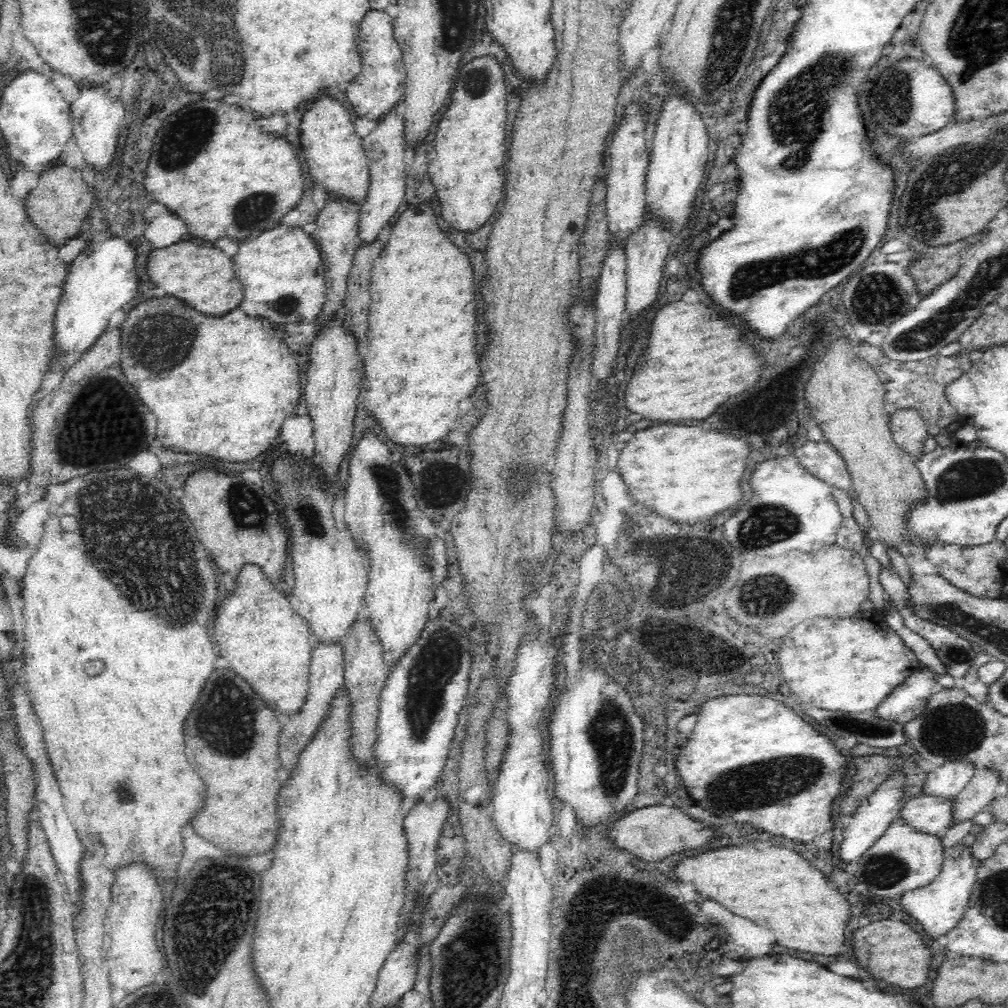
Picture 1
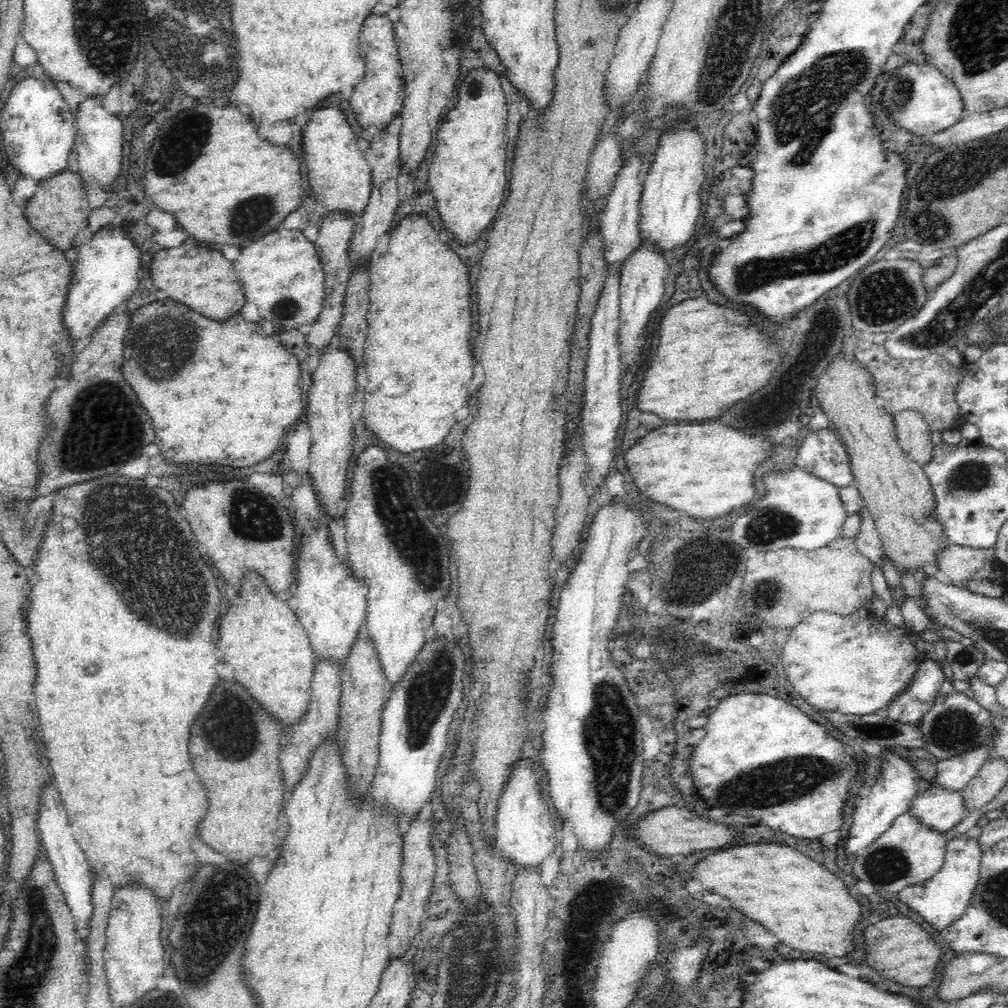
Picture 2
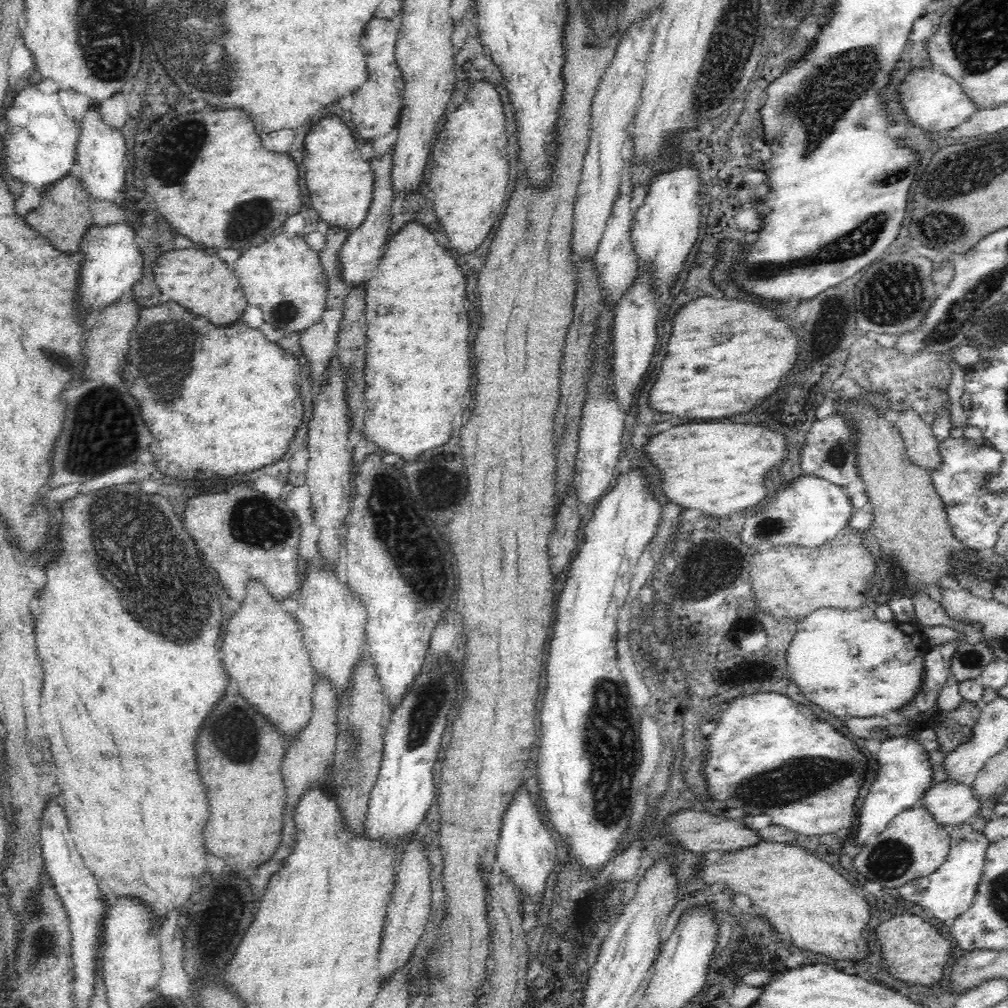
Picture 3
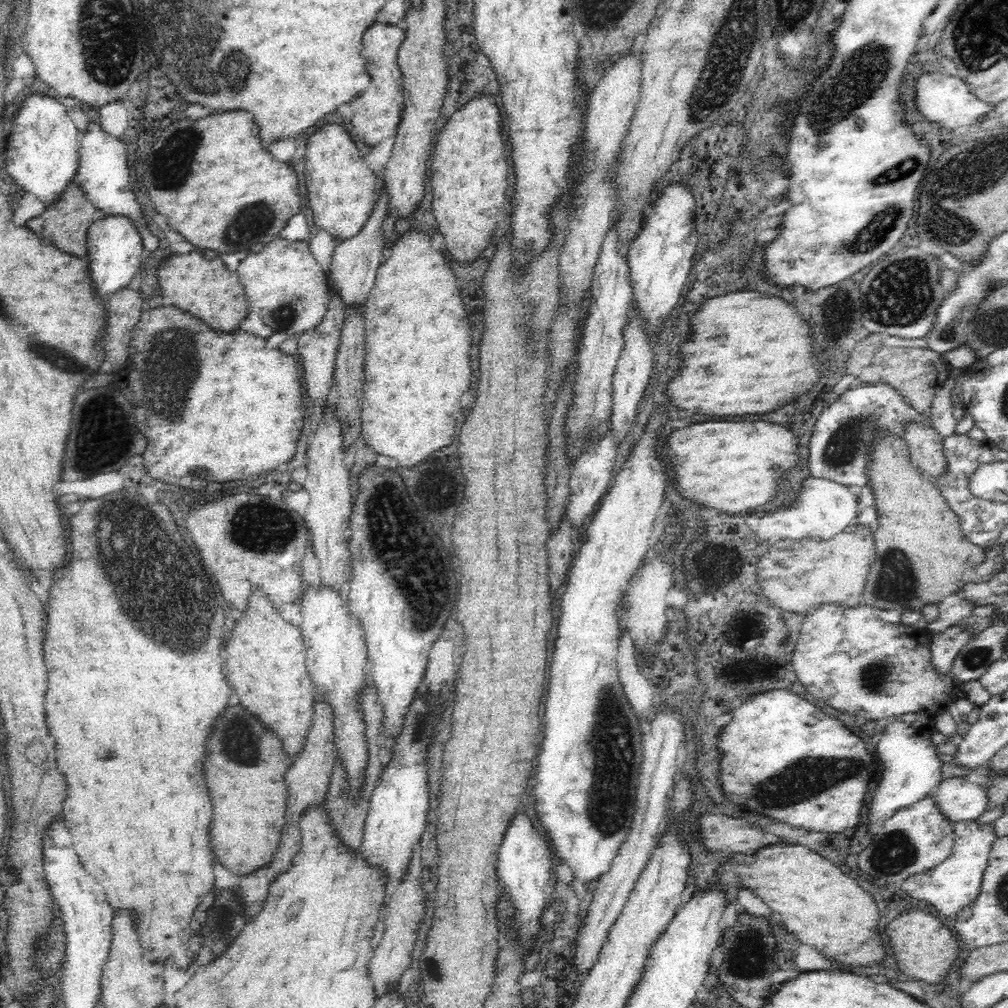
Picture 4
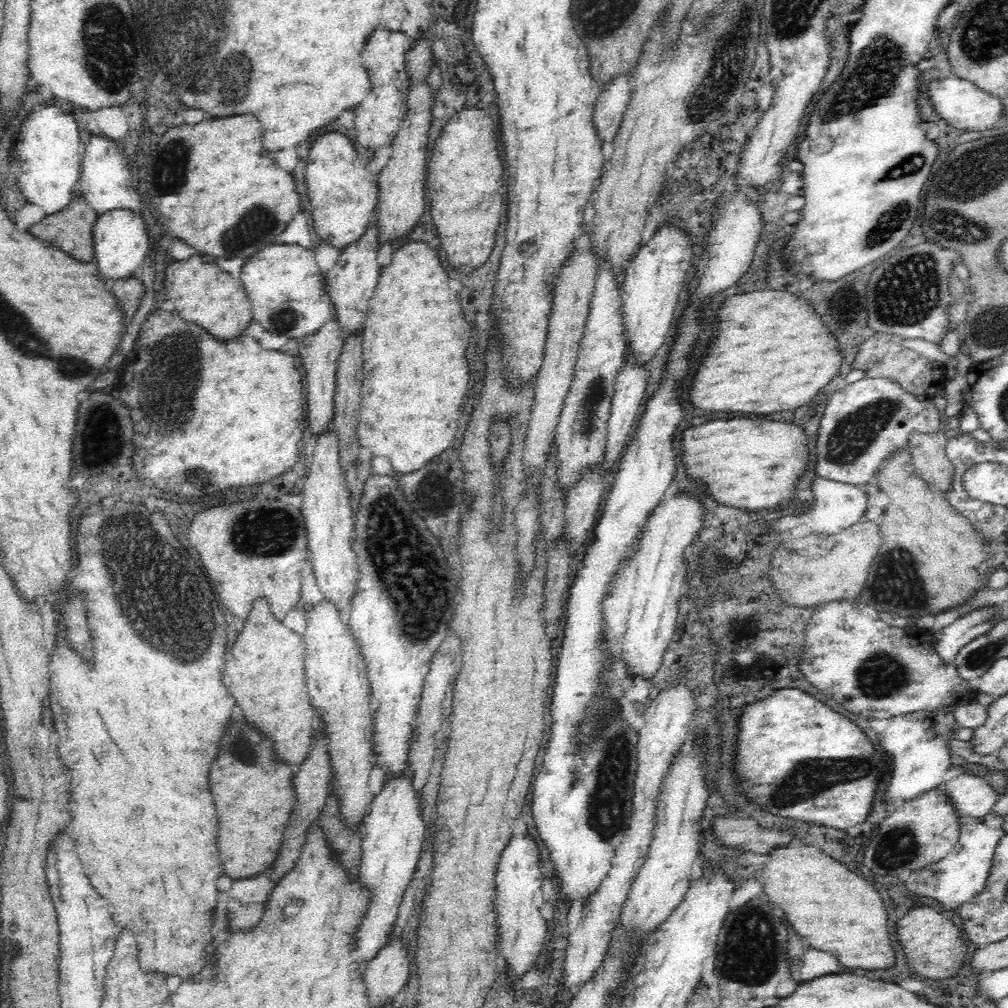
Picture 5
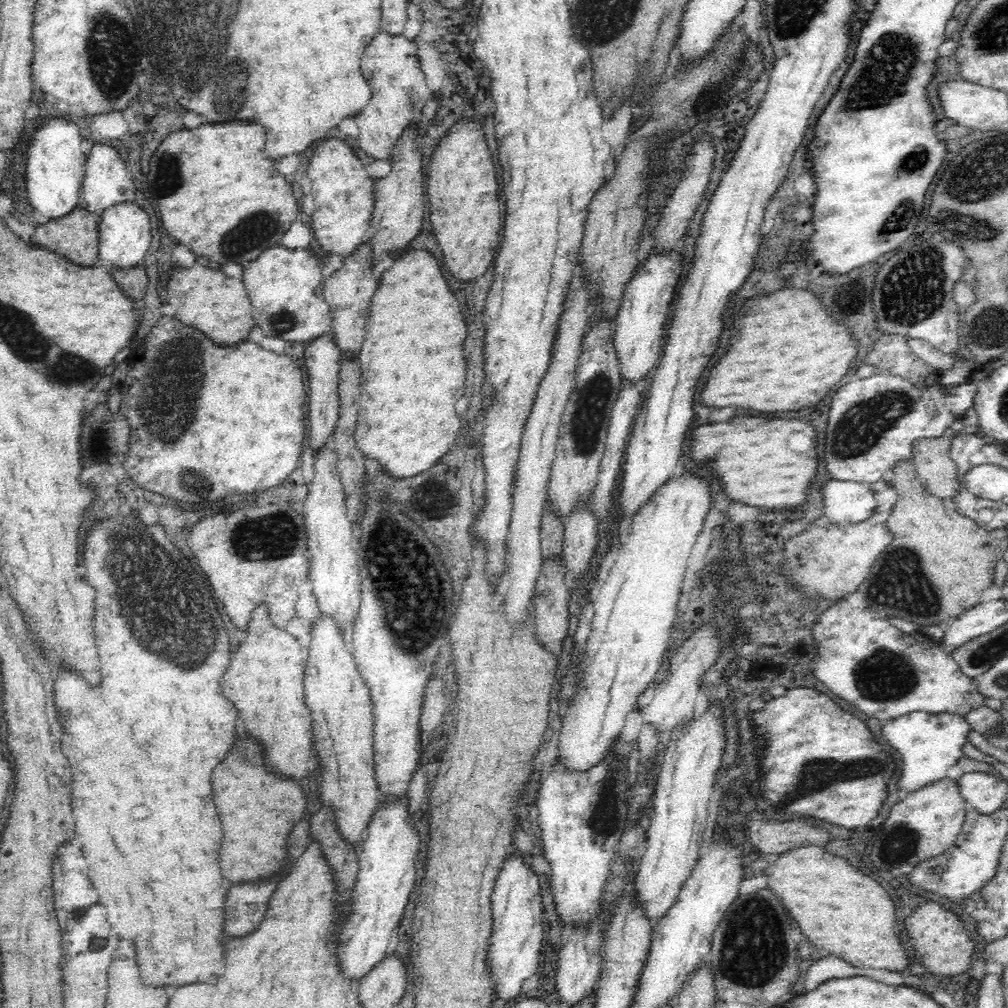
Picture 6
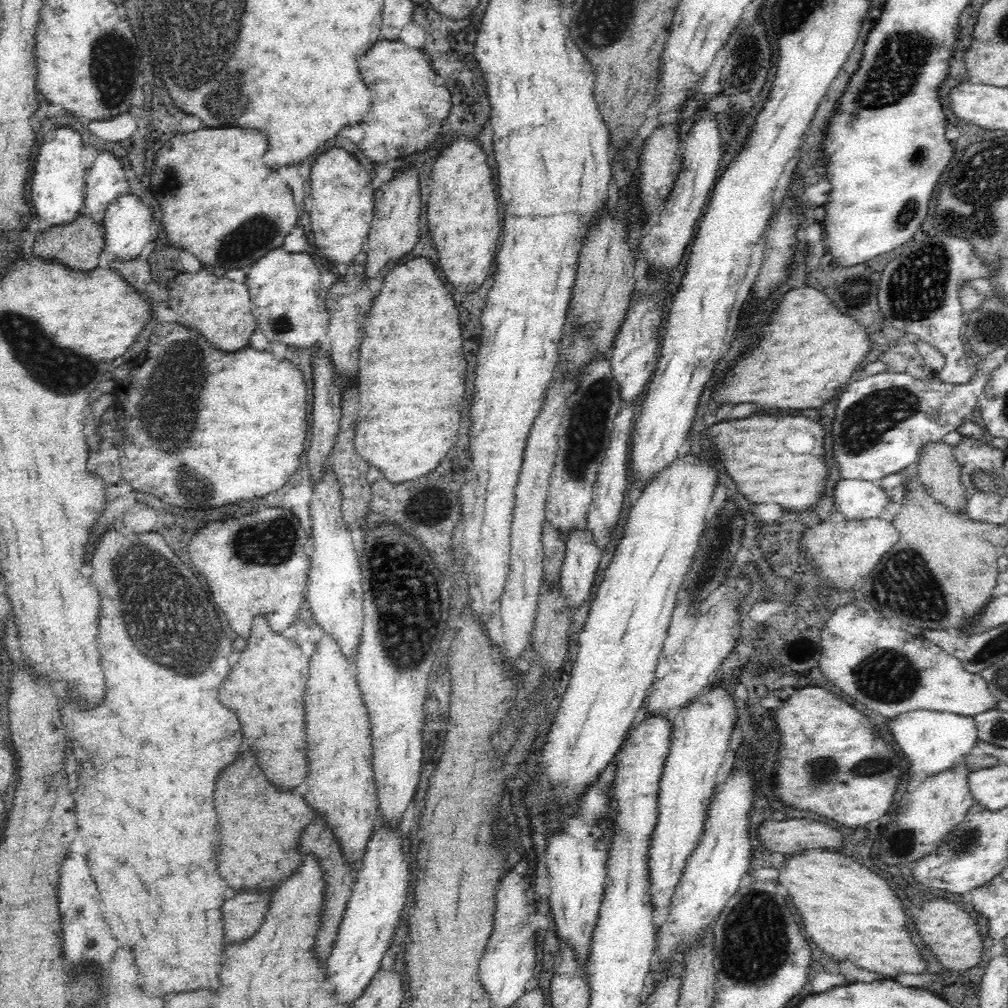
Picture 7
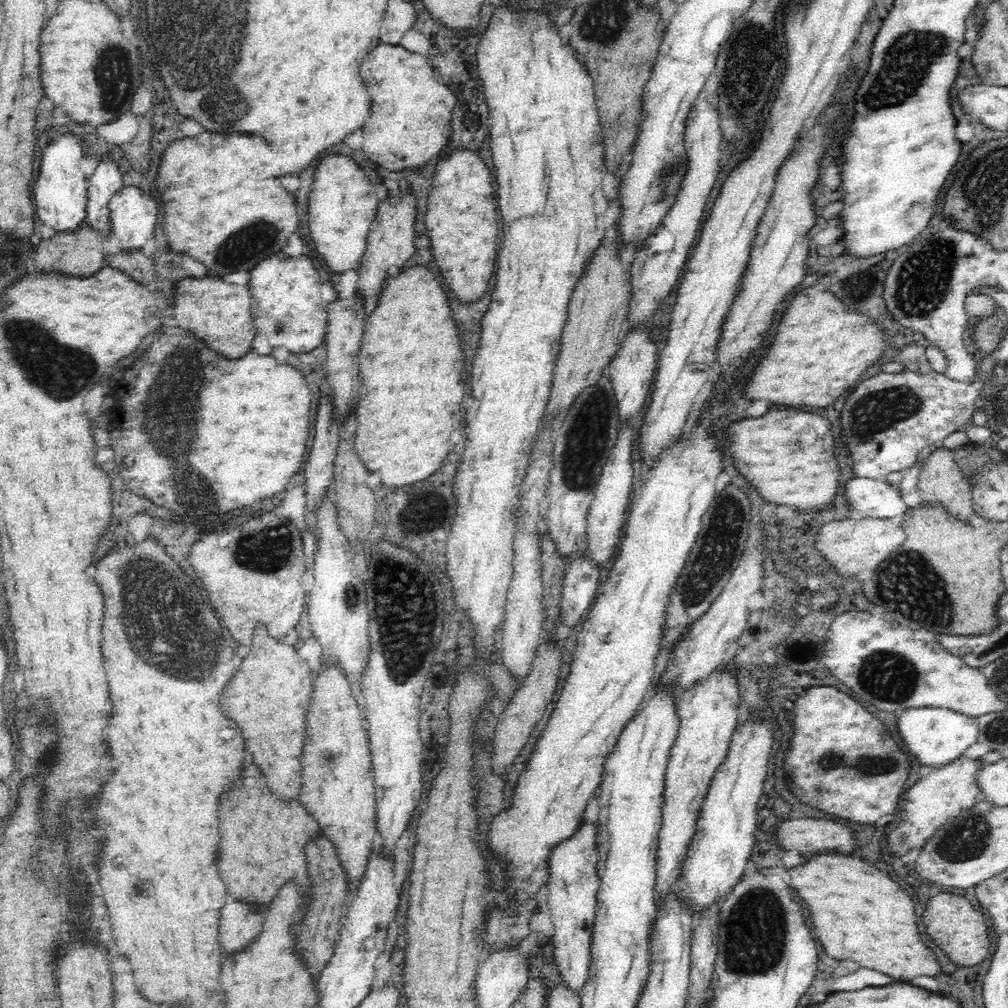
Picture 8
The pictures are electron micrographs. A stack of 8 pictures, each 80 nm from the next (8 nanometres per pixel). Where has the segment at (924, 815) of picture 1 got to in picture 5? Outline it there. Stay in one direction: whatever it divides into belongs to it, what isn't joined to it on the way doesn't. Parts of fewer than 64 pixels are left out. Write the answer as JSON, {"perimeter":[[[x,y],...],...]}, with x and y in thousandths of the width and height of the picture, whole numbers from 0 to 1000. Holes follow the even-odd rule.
{"perimeter":[[[953,768],[936,779],[952,810],[976,811],[990,796],[990,784],[970,768]]]}

